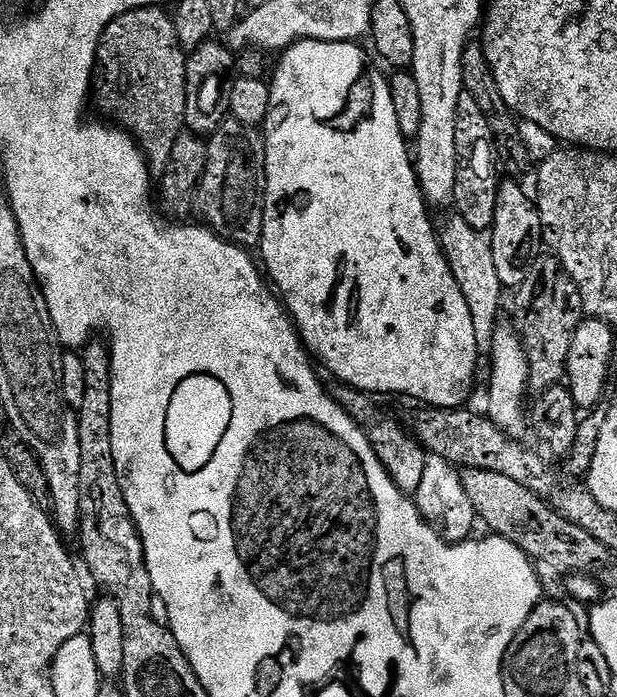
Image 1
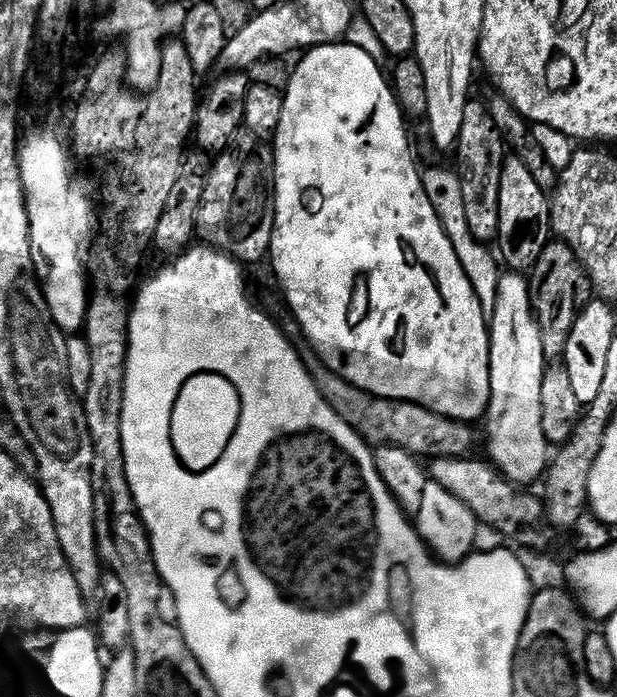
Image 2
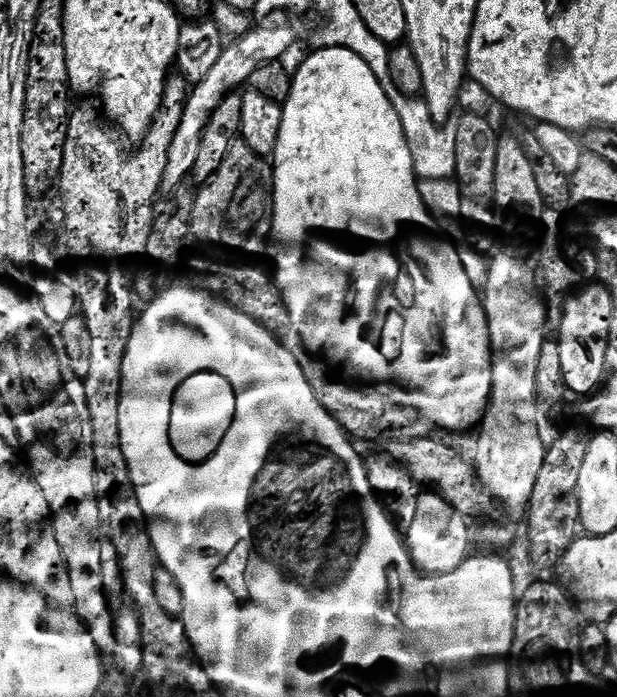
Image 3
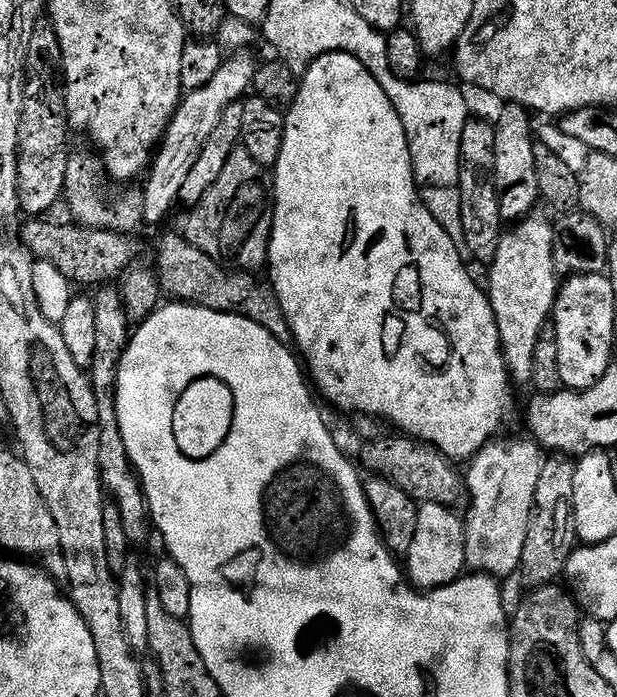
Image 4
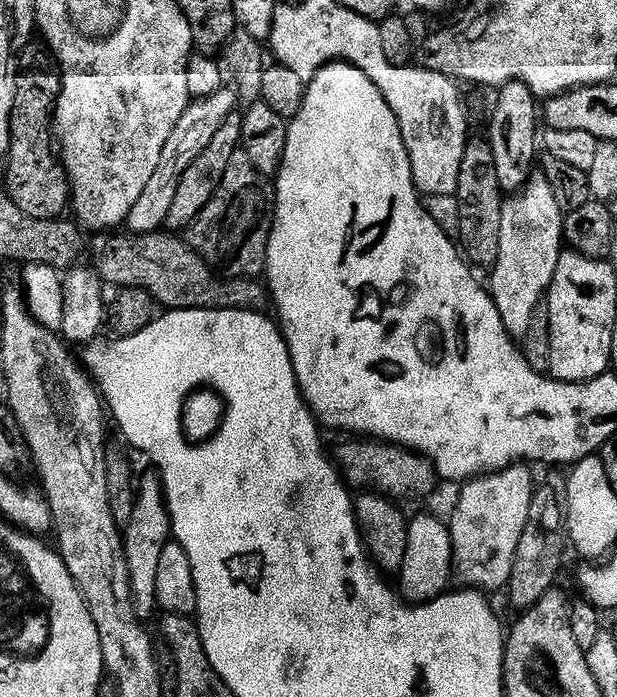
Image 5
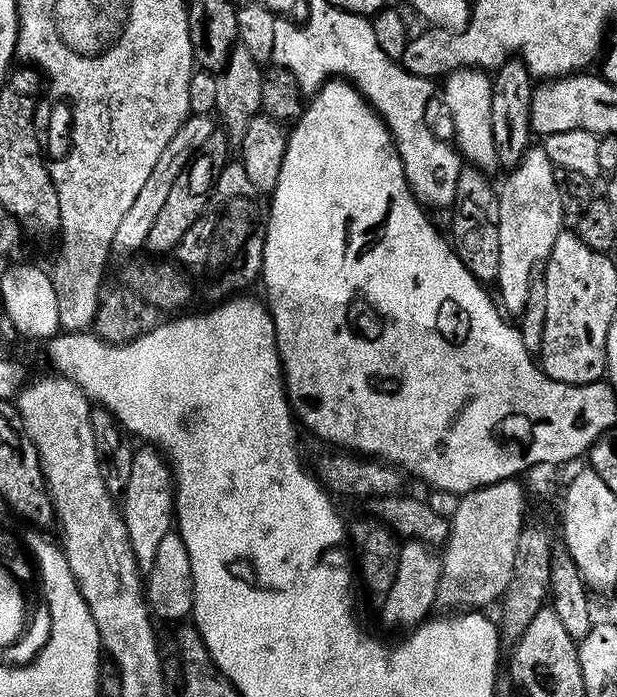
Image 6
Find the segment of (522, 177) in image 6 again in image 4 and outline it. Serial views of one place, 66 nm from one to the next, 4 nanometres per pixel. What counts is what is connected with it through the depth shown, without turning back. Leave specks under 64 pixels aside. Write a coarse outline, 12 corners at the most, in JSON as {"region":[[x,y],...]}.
{"region":[[554,227],[503,233],[486,283],[513,381],[556,306]]}

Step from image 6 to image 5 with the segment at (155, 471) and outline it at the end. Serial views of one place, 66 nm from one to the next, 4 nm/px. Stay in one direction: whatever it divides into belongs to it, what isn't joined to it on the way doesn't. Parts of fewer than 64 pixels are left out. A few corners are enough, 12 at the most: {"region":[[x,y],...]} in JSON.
{"region":[[159,477],[139,479],[122,534],[132,602],[156,612],[157,567],[171,537]]}

